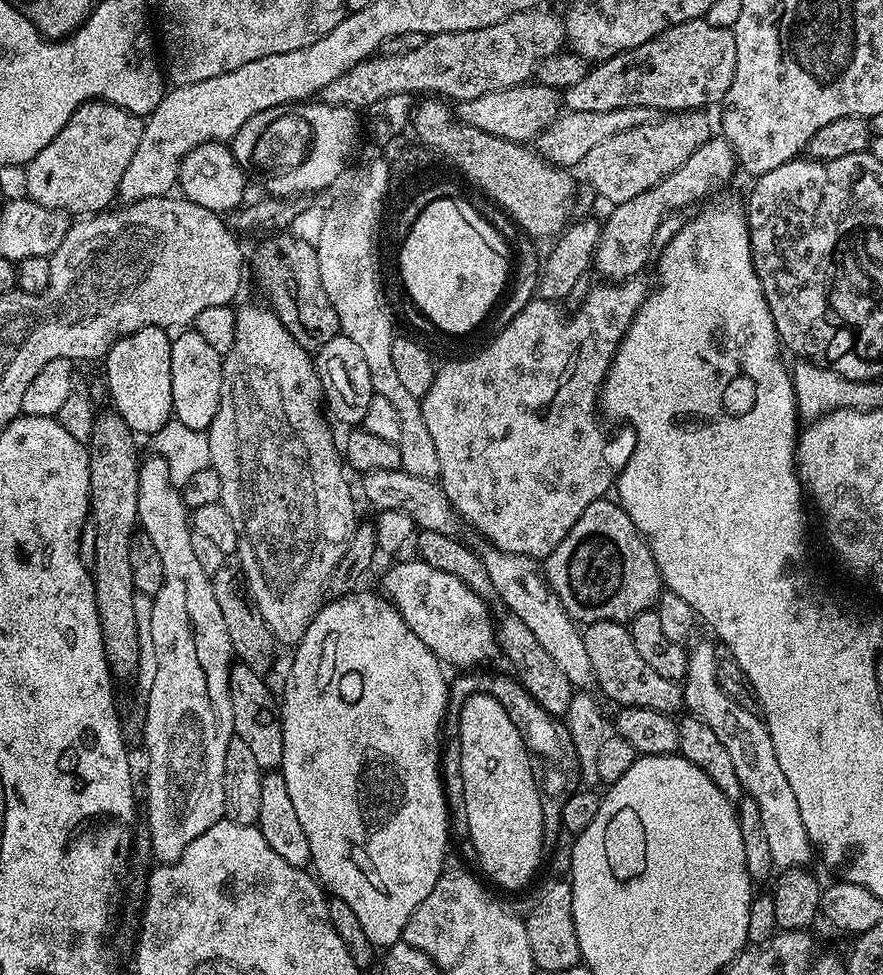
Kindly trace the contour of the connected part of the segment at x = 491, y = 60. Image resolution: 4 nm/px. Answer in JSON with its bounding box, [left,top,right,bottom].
[318,7,566,110]

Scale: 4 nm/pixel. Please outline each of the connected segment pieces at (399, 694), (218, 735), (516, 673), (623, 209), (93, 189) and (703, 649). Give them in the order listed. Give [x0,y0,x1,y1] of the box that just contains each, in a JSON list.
[[279,590,450,950],[136,454,234,862],[495,614,576,718],[594,138,738,282],[26,100,144,218],[682,639,814,870]]

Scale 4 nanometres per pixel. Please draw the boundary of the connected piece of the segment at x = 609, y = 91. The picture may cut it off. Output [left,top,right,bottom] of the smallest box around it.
[562,18,738,114]

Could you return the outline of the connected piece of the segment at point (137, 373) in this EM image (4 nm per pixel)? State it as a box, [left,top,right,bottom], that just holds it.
[102,326,173,438]

